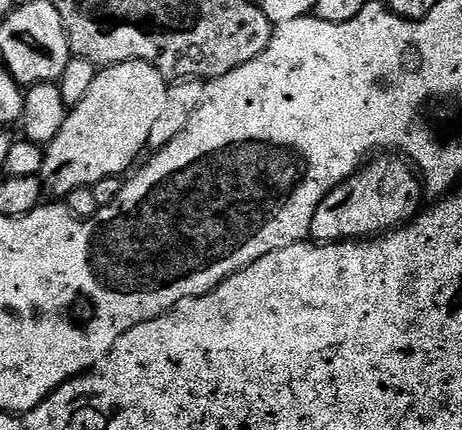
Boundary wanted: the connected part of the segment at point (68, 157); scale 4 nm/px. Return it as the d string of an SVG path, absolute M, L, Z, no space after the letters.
M129 61L104 66L89 93L68 110L61 133L46 144L41 172L44 188L59 195L55 197L66 197L82 187L97 185L97 181L122 176L122 171L130 172L136 166L135 158L147 147L153 124L165 110L168 90L168 80L148 63Z

